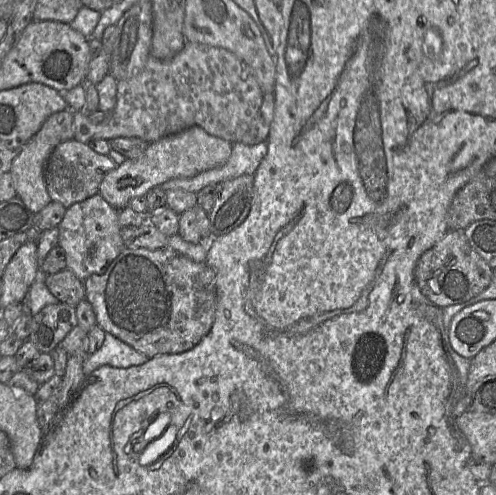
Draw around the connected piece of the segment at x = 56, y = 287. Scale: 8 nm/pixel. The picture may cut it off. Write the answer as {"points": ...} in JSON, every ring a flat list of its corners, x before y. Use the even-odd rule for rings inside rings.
{"points":[[67,268,56,274,45,276,45,283,52,295,61,303,76,307,86,299,84,281]]}

